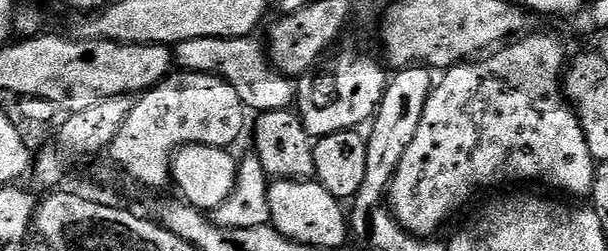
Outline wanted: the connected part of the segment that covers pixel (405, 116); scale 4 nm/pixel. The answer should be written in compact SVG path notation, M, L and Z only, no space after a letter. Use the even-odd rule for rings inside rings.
M416 63L410 67L400 68L396 73L399 74L396 77L394 74L387 82L385 95L369 125L371 133L366 134L369 156L365 166L365 183L361 183L361 191L357 191L353 199L355 214L352 212L349 217L354 232L356 229L357 232L366 234L371 214L384 204L393 175L405 156L405 149L409 147L409 143L413 143L413 135L417 135L417 127L421 127L421 115L425 111L433 88L432 70L422 64Z

